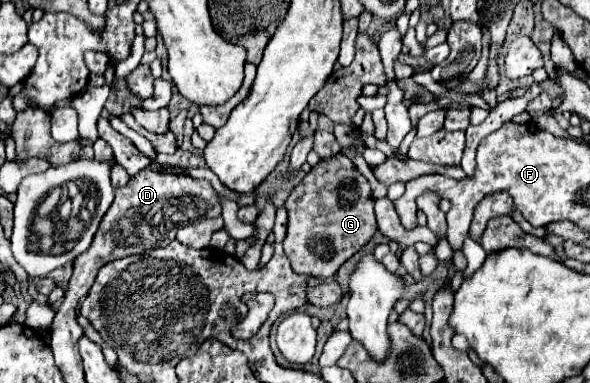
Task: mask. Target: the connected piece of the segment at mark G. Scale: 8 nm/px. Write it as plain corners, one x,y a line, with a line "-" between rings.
344,153
318,161
318,165
294,187
284,207
288,211
284,251
292,269
300,275
318,279
332,277
338,267
360,251
378,231
370,183

